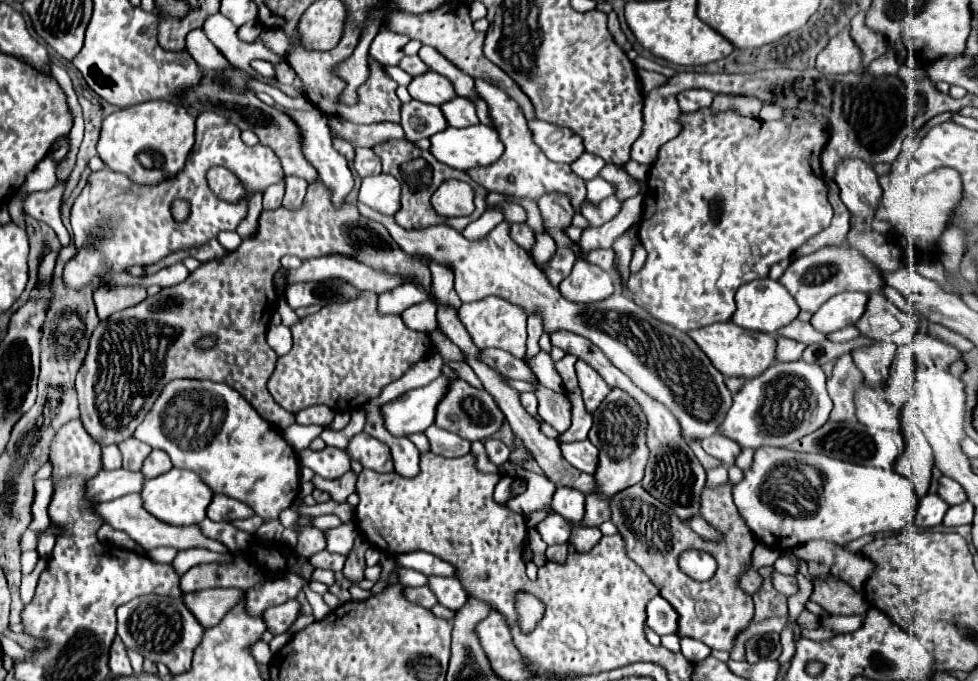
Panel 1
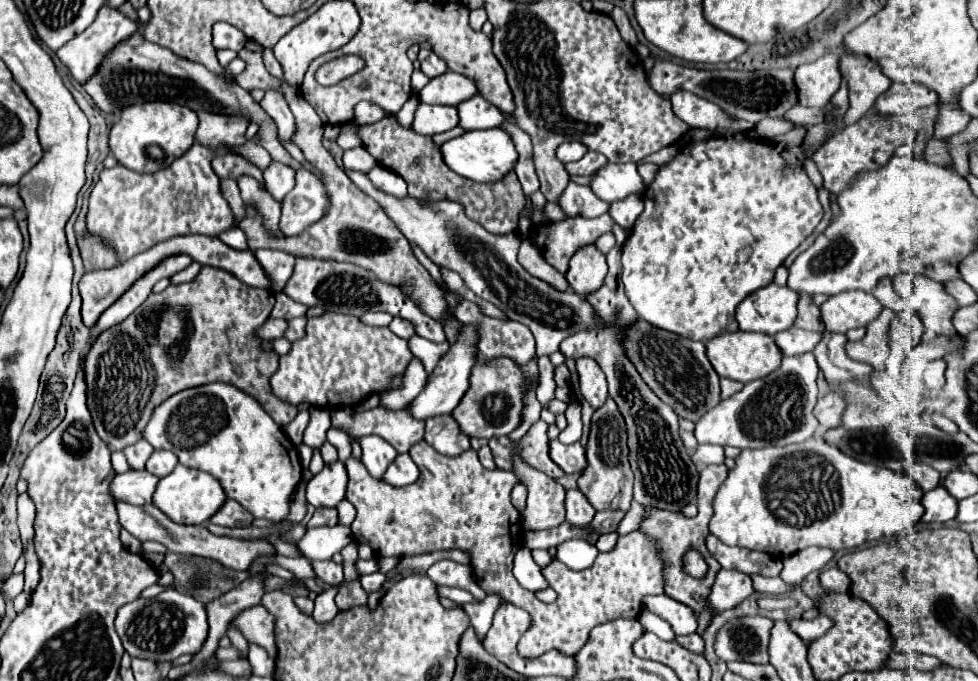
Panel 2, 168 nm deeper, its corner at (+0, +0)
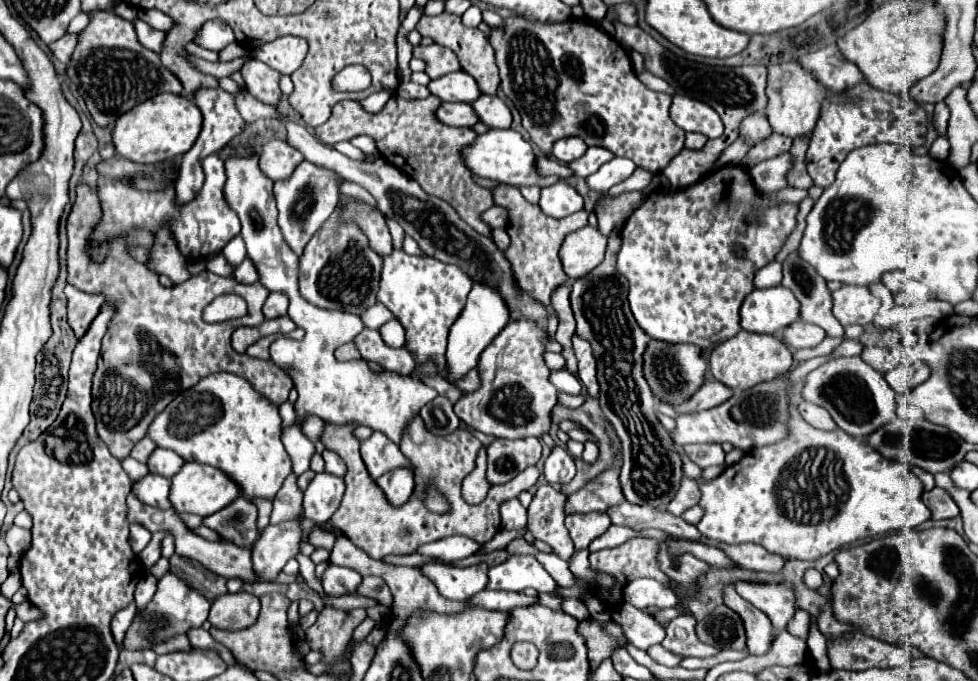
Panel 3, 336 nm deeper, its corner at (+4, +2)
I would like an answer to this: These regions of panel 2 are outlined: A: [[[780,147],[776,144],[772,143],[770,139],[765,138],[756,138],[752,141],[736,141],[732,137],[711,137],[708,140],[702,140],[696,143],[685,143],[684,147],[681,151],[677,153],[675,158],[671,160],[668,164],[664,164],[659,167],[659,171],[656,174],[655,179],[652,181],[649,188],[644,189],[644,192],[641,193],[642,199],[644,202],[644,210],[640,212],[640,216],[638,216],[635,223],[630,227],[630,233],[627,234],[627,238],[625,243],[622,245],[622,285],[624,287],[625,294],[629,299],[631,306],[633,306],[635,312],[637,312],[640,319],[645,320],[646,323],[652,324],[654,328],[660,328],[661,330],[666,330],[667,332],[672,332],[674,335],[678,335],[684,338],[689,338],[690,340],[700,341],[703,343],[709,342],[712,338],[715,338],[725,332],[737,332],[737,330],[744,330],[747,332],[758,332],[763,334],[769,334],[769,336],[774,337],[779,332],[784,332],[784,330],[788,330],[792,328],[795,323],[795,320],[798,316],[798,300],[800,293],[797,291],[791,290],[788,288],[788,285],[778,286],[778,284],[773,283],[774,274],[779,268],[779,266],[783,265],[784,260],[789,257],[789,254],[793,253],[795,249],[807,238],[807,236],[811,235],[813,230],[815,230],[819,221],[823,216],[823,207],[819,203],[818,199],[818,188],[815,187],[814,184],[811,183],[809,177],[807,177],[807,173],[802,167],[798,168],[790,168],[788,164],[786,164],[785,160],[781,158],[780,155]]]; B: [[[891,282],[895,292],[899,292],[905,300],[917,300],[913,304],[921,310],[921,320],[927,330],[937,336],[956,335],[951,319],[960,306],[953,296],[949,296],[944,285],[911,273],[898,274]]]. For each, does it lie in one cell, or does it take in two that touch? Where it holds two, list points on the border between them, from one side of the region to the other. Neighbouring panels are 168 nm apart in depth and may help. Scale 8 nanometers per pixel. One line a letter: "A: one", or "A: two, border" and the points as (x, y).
A: two, border (772, 283), (752, 291), (736, 306), (735, 319), (740, 328)
B: one

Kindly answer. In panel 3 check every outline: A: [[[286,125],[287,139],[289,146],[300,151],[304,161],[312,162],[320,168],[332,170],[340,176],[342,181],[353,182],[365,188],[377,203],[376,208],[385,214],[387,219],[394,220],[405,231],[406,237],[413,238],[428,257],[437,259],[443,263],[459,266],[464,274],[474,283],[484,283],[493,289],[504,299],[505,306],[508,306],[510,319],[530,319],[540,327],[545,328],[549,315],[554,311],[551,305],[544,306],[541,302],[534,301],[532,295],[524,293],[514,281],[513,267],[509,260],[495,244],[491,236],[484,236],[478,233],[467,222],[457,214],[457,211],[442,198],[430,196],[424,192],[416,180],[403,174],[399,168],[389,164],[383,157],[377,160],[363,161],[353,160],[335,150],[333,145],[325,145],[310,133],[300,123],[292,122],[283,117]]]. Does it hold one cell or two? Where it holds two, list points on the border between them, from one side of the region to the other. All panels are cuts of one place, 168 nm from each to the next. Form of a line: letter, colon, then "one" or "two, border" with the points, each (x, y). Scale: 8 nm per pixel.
A: one

